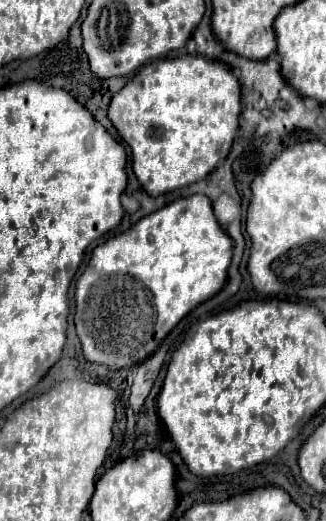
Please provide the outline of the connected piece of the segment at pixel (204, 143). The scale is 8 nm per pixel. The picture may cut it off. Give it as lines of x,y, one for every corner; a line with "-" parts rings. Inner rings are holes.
181,55
175,59
159,59
145,65
109,105
109,121
131,147
133,171
143,189
157,197
173,189
187,187
205,179
217,163
221,163
235,139
241,115
241,83
231,69
219,61
207,61
201,55

